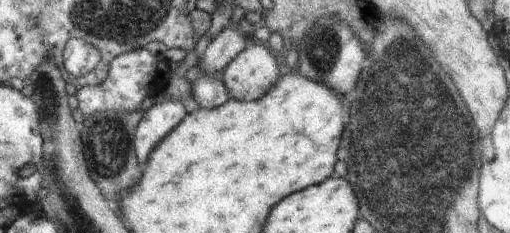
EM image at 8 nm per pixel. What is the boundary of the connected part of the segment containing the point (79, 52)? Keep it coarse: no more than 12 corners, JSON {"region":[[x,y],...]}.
{"region":[[80,39],[67,42],[63,67],[79,76],[91,74],[100,53]]}

